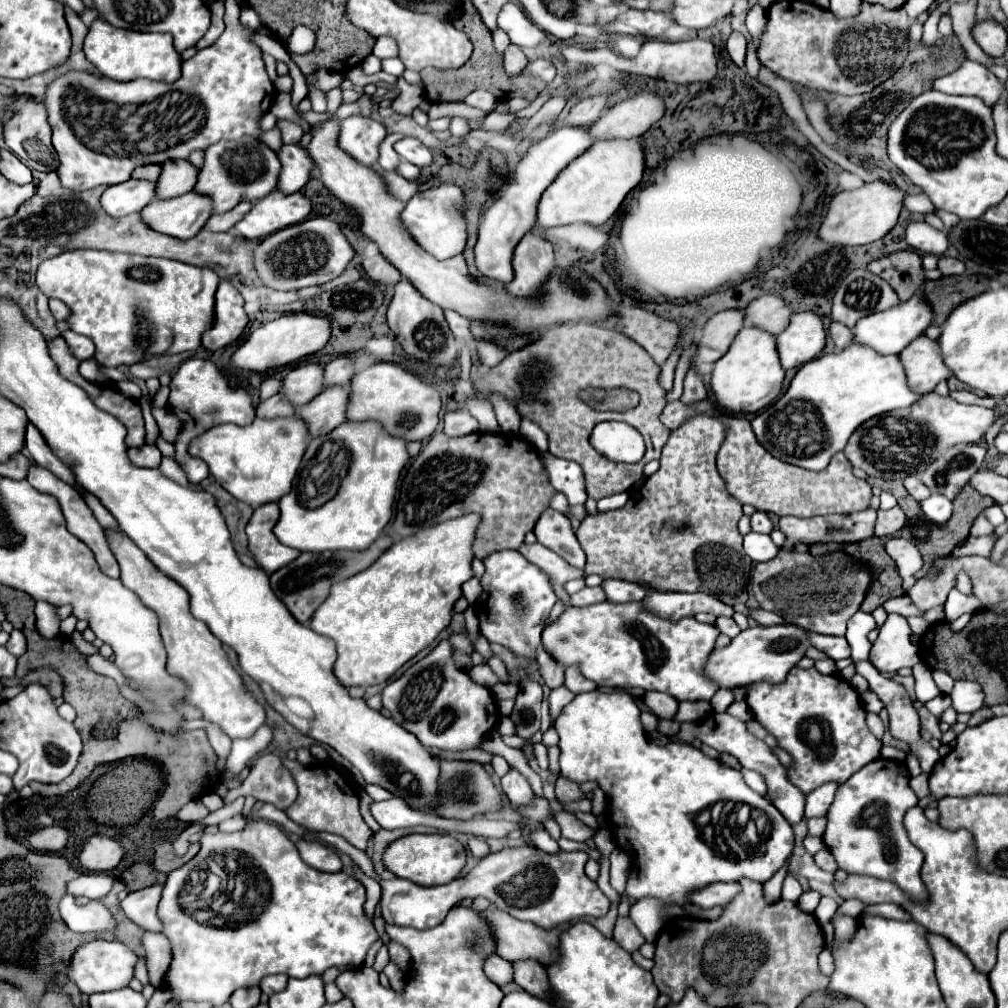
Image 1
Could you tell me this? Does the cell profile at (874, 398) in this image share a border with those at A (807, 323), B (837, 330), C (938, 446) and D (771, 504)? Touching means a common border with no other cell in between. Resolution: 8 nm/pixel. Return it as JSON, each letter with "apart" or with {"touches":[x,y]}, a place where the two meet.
{"A":{"touches":[812,359]},"B":{"touches":[844,347]},"C":{"touches":[878,415]},"D":{"touches":[787,461]}}

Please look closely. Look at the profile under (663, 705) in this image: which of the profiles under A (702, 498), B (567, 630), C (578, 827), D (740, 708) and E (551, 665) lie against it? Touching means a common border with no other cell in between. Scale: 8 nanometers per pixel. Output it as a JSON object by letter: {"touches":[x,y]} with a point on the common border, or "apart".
{"A":"apart","B":{"touches":[665,693]},"C":"apart","D":"apart","E":"apart"}

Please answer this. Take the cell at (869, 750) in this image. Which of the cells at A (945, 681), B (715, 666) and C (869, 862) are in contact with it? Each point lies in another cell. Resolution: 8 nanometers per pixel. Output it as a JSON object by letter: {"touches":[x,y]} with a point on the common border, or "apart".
{"A":"apart","B":{"touches":[770,681]},"C":{"touches":[859,769]}}

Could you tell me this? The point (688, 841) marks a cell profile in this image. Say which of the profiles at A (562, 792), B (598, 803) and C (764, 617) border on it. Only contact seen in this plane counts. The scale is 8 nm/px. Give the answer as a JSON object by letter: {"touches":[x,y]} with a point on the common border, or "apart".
{"A":{"touches":[569,778]},"B":{"touches":[605,799]},"C":"apart"}

